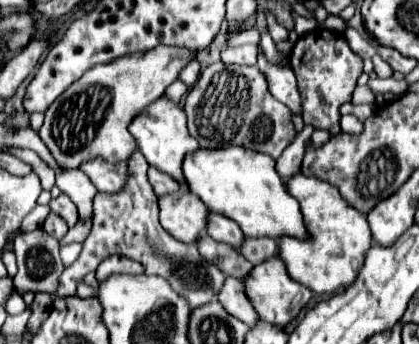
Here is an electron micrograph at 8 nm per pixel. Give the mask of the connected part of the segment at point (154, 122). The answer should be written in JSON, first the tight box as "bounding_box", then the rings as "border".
{"bounding_box":[130,97,200,189],"border":[[[160,97],[158,101],[154,101],[148,109],[144,109],[132,123],[130,123],[130,133],[136,137],[138,141],[138,149],[142,151],[142,155],[146,157],[148,165],[168,173],[170,177],[174,177],[176,181],[180,181],[182,189],[188,189],[186,179],[182,179],[182,161],[188,153],[196,153],[200,149],[198,141],[194,137],[190,137],[188,127],[186,127],[186,113],[172,103],[166,97]]]}

